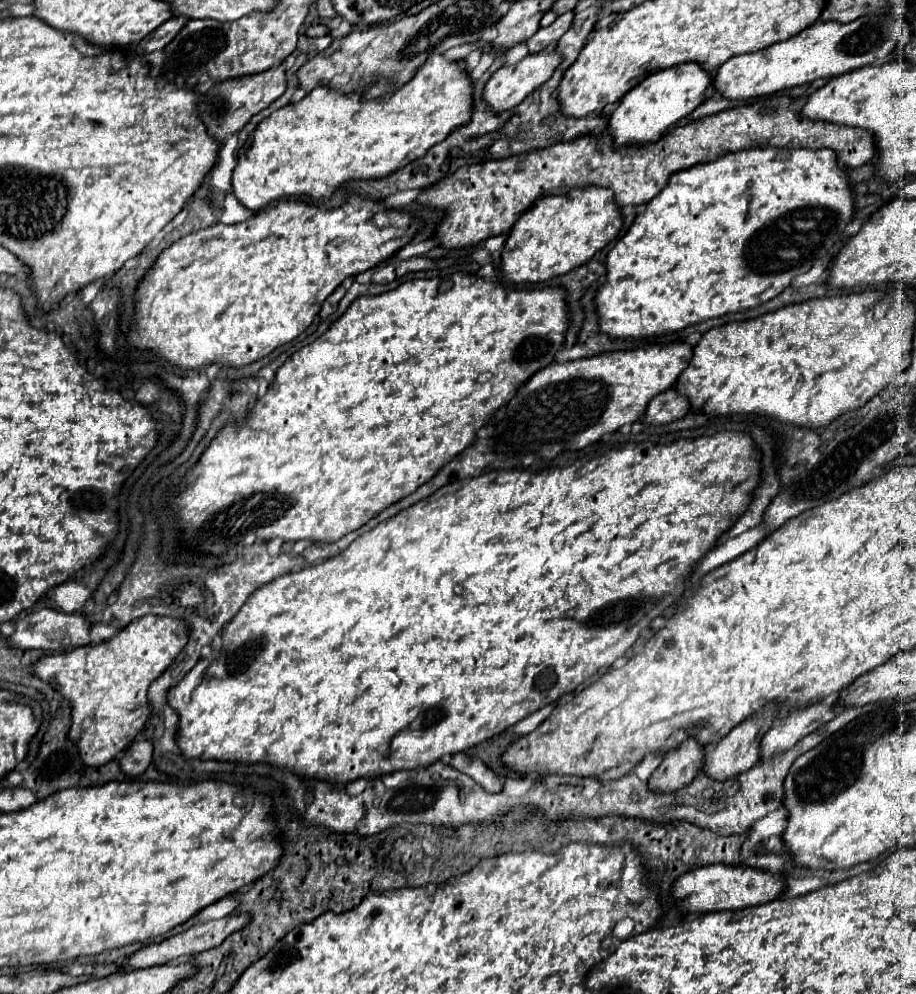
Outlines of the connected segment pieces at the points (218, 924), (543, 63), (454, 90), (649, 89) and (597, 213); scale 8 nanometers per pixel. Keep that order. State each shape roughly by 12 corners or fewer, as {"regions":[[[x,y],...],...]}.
{"regions":[[[250,914],[194,924],[126,960],[150,968],[216,948],[248,926]],[[528,54],[502,66],[484,88],[494,112],[518,106],[538,90],[562,56]],[[432,54],[392,94],[314,88],[232,174],[252,212],[382,178],[470,122],[472,78]],[[660,70],[610,114],[616,146],[660,140],[698,108],[712,74]],[[602,186],[544,196],[512,226],[512,284],[558,278],[622,228]]]}

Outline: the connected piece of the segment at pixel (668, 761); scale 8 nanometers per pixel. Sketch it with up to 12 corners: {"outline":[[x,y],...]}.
{"outline":[[694,738],[664,754],[648,784],[684,788],[704,768],[704,746]]}

